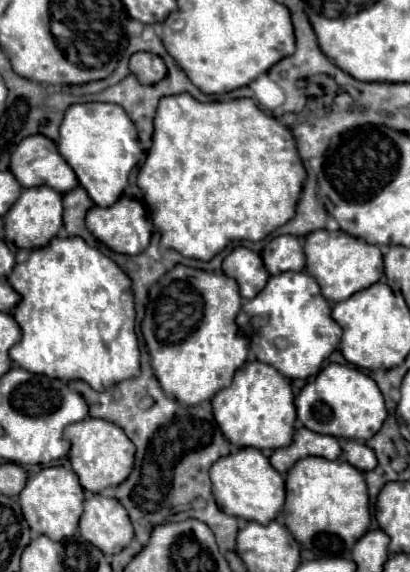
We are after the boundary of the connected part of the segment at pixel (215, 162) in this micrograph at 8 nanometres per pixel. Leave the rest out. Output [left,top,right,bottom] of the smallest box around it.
[136,93,306,261]

